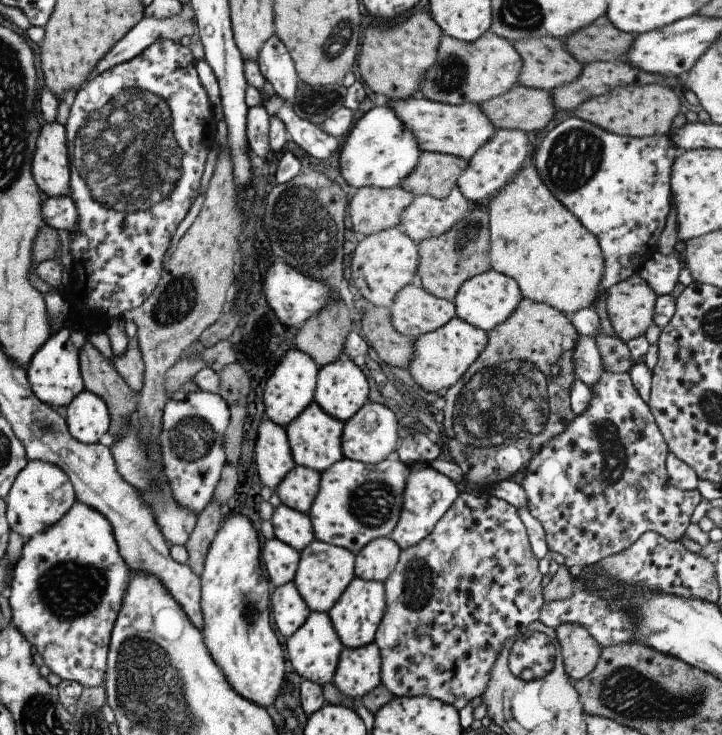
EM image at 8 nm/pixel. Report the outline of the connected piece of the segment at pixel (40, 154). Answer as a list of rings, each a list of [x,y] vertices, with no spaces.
[[[41,122],[30,171],[43,197],[68,194],[68,148],[64,126],[59,122]]]

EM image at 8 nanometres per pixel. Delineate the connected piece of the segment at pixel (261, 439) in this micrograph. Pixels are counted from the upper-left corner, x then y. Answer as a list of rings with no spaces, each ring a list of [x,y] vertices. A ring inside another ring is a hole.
[[[269,419],[258,423],[253,452],[258,478],[271,490],[295,465],[284,428]]]

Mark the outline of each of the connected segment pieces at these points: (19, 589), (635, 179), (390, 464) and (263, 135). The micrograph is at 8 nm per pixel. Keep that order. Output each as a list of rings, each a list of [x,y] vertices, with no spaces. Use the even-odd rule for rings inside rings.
[[[76,500],[55,524],[24,541],[20,557],[12,568],[12,579],[6,593],[12,625],[30,646],[35,646],[36,652],[42,656],[43,664],[60,680],[75,681],[82,687],[97,686],[104,680],[110,632],[129,581],[130,570],[118,553],[111,525],[100,512]]]
[[[577,117],[567,118],[549,130],[536,149],[531,152],[532,165],[535,167],[539,178],[545,183],[547,190],[597,239],[600,252],[603,257],[604,267],[602,268],[601,278],[596,286],[596,292],[599,296],[605,293],[608,288],[616,282],[627,278],[634,278],[640,263],[645,257],[651,256],[656,250],[656,242],[659,234],[665,226],[665,217],[671,206],[669,173],[673,159],[680,153],[680,150],[665,135],[651,135],[648,137],[628,137],[616,135],[603,130],[593,123],[584,121]]]
[[[343,457],[321,471],[317,494],[306,512],[314,539],[347,549],[356,555],[369,541],[388,537],[401,512],[402,492],[409,465],[399,459],[363,464]]]
[[[261,104],[248,108],[246,114],[244,127],[248,150],[259,158],[264,158],[267,150],[270,150],[268,145],[269,118],[270,116]]]

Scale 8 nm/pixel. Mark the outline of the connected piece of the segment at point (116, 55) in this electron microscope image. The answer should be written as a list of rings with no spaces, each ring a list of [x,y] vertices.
[[[175,15],[168,19],[142,17],[129,32],[126,32],[96,63],[87,80],[109,70],[111,67],[131,60],[157,39],[184,42],[193,34],[195,20],[182,20]]]

